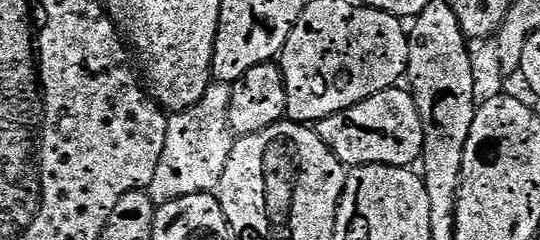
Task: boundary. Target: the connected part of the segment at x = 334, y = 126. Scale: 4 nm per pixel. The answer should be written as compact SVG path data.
M400 89L379 90L348 110L315 123L318 137L336 153L345 167L363 168L371 164L408 168L421 161L424 152L422 120L412 94L407 89Z

